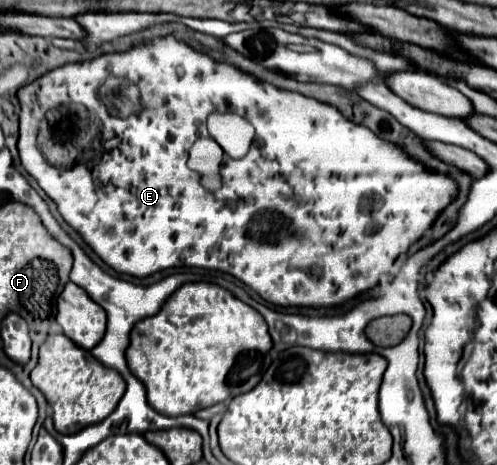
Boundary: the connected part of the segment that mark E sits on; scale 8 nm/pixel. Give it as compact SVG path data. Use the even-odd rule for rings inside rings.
M173 35L167 37L155 37L149 41L143 41L139 45L133 45L131 49L123 51L123 53L105 53L99 55L91 61L81 61L81 63L67 63L61 65L57 69L47 71L45 75L41 75L39 79L35 79L33 83L29 83L25 87L27 91L23 91L23 87L17 91L19 99L21 99L21 113L19 113L19 157L21 157L21 165L25 167L25 171L39 183L39 187L57 203L57 209L61 213L61 217L83 237L83 241L117 273L127 273L133 277L149 277L157 271L163 269L171 269L171 267L199 267L199 269L213 269L213 271L223 271L229 273L233 277L237 277L239 281L243 281L247 287L251 287L255 293L259 293L265 301L273 303L273 305L281 305L281 307L333 307L333 305L341 305L353 297L357 297L363 291L369 291L373 287L377 287L381 283L381 277L387 275L389 267L395 263L395 259L399 255L405 255L409 251L409 247L423 237L423 233L427 229L431 229L431 225L435 223L435 219L439 217L439 213L457 199L459 195L459 187L457 181L441 171L429 171L427 167L423 167L419 161L415 161L411 155L405 153L405 149L397 143L385 141L381 137L377 137L371 129L367 129L365 125L357 125L353 121L349 121L345 115L339 113L339 109L335 109L329 103L321 103L313 97L305 97L297 91L287 91L287 89L279 89L267 81L259 81L257 77L237 69L231 63L219 63L213 61L211 55L201 53L193 47L189 47L185 41L175 39ZM109 75L115 77L125 77L131 83L135 83L139 87L139 103L141 103L141 111L137 115L129 115L127 119L121 117L113 117L107 113L107 107L101 103L99 99L99 87L105 83L105 79ZM41 97L51 97L53 101L71 101L71 103L83 103L89 111L95 111L97 117L103 123L103 149L105 153L101 155L101 161L95 163L93 167L75 167L75 169L57 169L53 165L49 165L43 155L39 153L39 149L35 147L35 137L37 137L37 127L39 121L43 119L43 111L41 111ZM213 111L235 111L237 115L245 117L257 131L255 135L255 149L251 149L243 159L235 161L231 157L225 157L221 167L229 167L229 175L221 175L223 177L223 185L219 191L209 193L203 185L201 185L201 175L191 171L187 166L187 151L197 139L200 138L199 129L207 129L205 119L209 113ZM257 215L257 235L249 235L251 223L255 221ZM295 231L303 231L305 239L291 239L295 237Z

